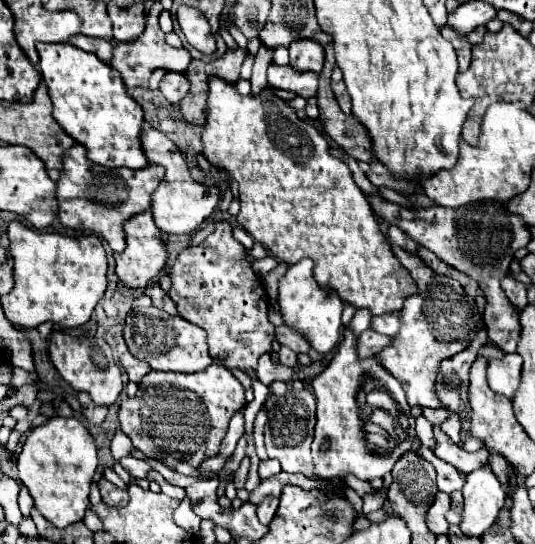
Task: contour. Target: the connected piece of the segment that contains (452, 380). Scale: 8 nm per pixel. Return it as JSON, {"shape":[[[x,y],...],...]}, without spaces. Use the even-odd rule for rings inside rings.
{"shape":[[[481,329],[473,343],[461,351],[459,355],[453,355],[451,359],[441,361],[437,379],[435,379],[435,393],[441,401],[443,409],[449,413],[467,415],[467,399],[469,399],[469,369],[471,363],[477,359],[477,351],[487,343],[487,331]]]}

